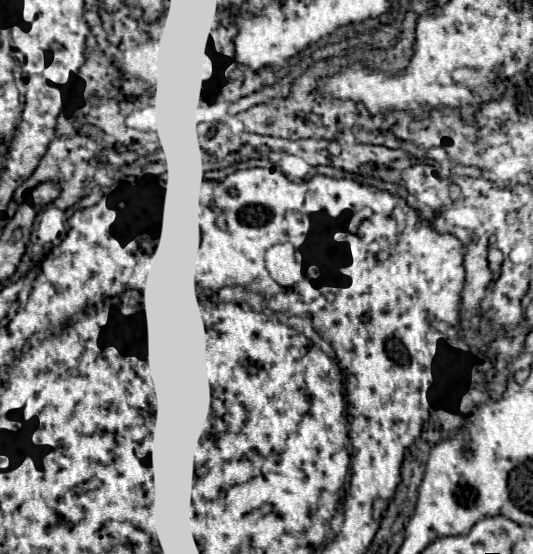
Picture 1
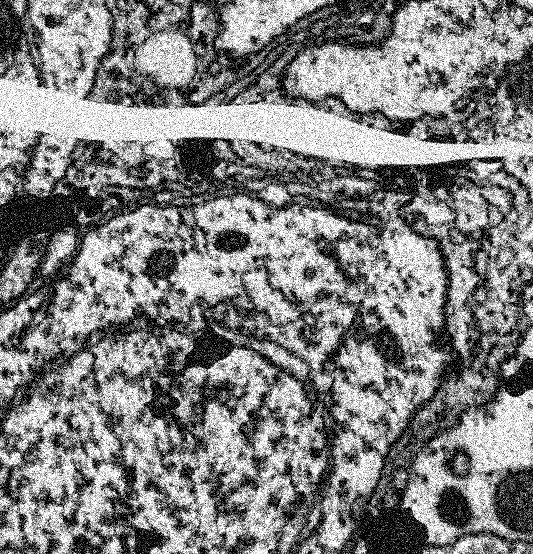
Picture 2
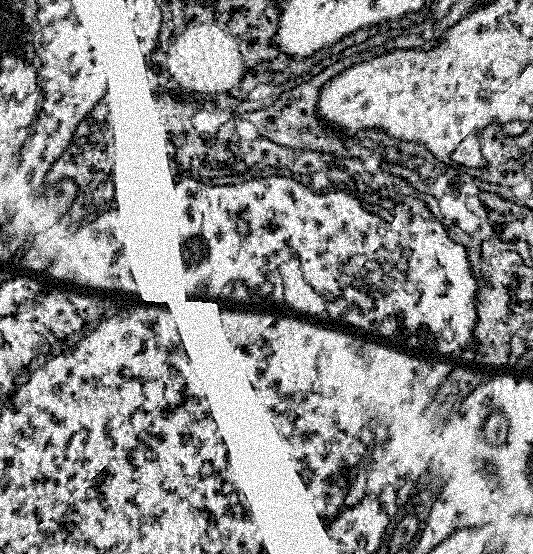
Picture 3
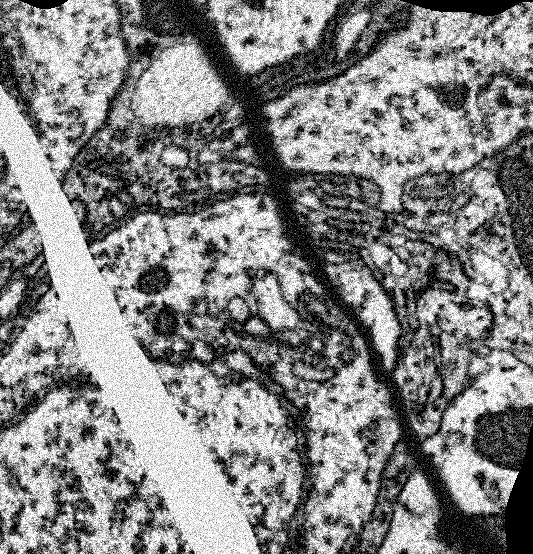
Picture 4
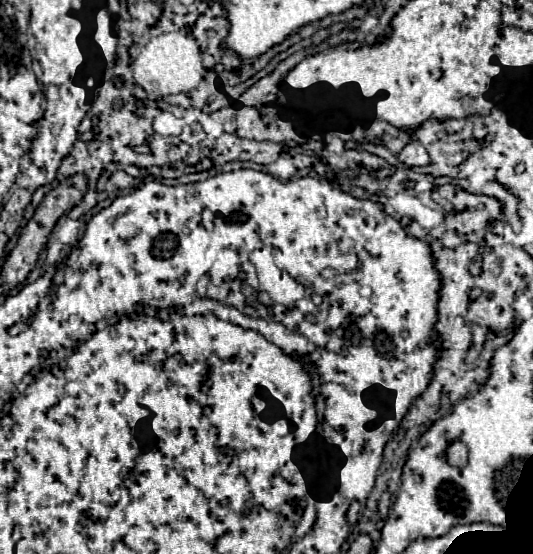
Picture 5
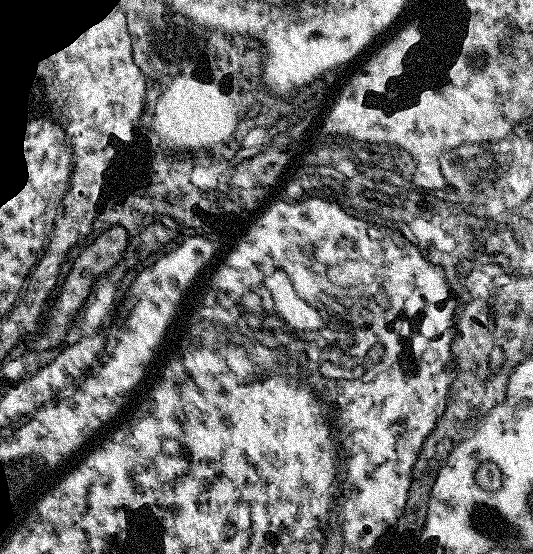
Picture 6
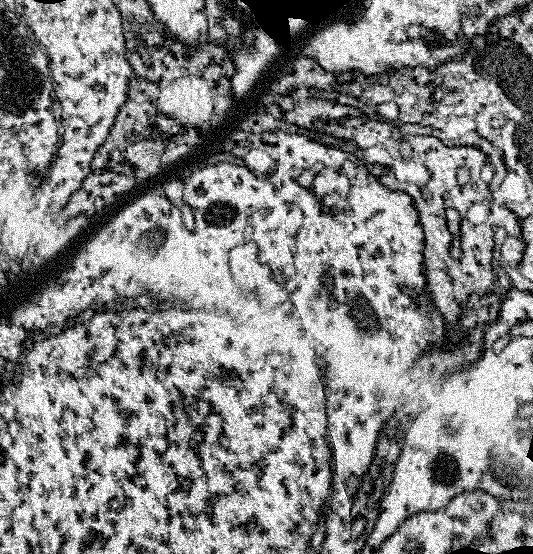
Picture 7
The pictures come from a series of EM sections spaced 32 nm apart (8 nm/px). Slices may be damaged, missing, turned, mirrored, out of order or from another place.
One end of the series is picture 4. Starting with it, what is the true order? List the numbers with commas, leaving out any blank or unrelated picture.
4, 6, 3, 5, 2, 7, 1

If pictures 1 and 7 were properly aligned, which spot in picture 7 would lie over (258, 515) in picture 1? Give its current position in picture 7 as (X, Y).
(243, 530)

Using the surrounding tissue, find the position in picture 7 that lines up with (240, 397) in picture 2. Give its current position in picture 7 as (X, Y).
(247, 382)

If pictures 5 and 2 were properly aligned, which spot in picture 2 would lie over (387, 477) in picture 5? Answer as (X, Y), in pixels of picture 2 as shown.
(391, 478)

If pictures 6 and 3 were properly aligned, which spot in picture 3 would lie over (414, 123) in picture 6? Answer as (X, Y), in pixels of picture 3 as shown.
(446, 126)

